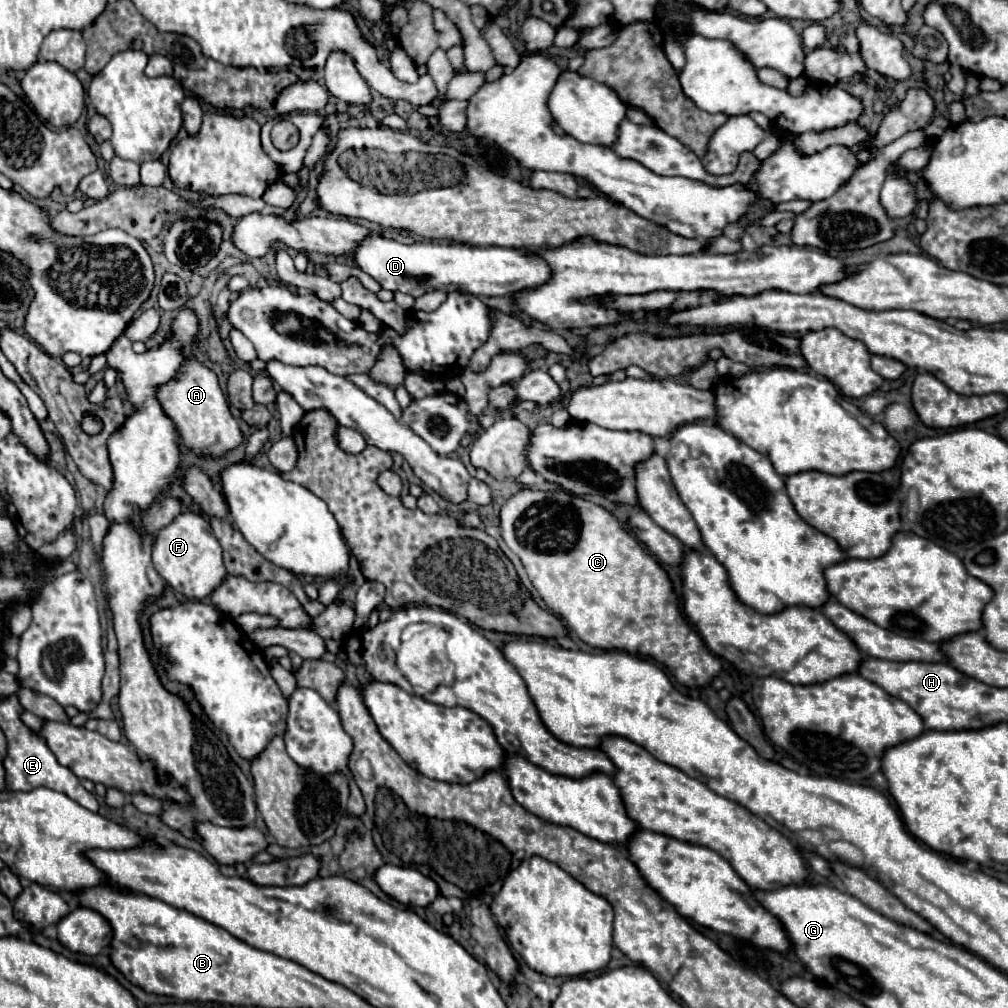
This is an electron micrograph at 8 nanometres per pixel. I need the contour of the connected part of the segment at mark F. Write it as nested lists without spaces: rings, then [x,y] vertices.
[[[193,512],[179,514],[169,526],[157,532],[157,540],[153,544],[153,566],[173,590],[181,592],[189,600],[207,598],[227,576],[221,544],[213,536],[209,520]]]

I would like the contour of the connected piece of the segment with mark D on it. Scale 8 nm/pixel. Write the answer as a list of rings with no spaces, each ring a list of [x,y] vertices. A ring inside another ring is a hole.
[[[369,236],[357,246],[357,266],[371,274],[385,290],[421,296],[433,290],[469,292],[475,296],[511,296],[521,290],[543,286],[551,278],[551,266],[539,252],[497,248],[497,246],[469,246],[457,242],[415,242],[411,246],[399,244],[383,236]]]

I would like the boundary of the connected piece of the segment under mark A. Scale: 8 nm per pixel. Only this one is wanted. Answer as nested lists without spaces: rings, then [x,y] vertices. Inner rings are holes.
[[[187,358],[185,366],[177,374],[171,384],[159,388],[159,400],[171,420],[177,424],[177,430],[185,442],[185,446],[199,458],[221,458],[227,452],[235,450],[241,442],[241,430],[233,414],[229,412],[229,404],[219,388],[215,372],[205,368],[195,358]]]

